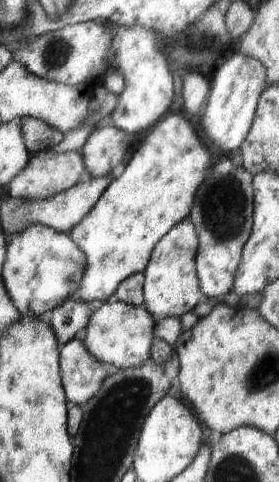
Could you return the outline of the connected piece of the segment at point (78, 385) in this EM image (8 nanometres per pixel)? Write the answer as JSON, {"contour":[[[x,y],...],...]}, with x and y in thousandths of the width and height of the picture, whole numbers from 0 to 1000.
{"contour":[[[258,701],[211,720],[219,793],[244,832],[301,842],[351,815],[398,763],[355,751],[301,716]]]}

